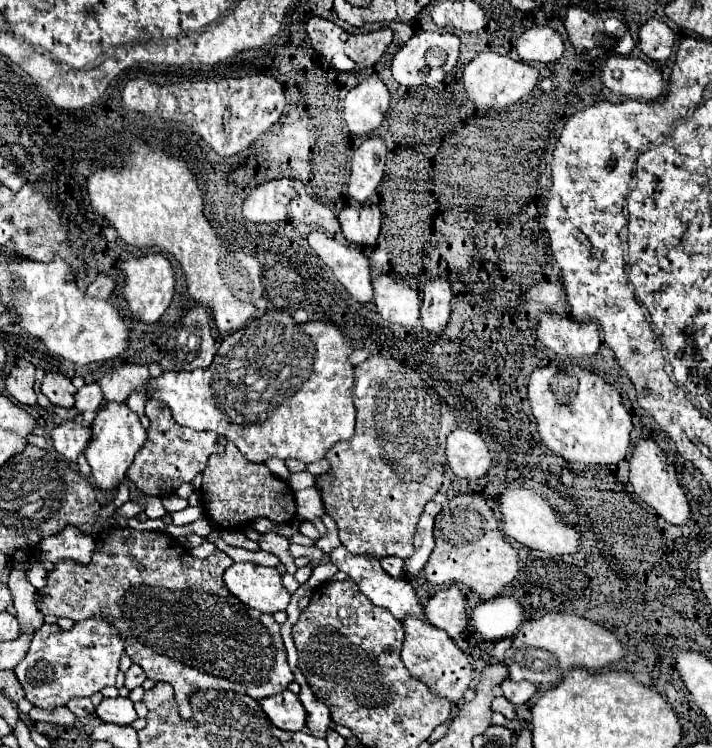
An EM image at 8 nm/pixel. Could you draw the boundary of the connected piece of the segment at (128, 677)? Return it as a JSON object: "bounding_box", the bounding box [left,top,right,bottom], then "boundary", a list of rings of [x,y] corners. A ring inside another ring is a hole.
{"bounding_box":[125,664,147,690],"boundary":[[[133,664],[133,666],[131,666],[127,672],[125,672],[125,686],[127,686],[129,690],[133,690],[133,688],[141,686],[145,678],[147,678],[147,676],[145,676],[143,668],[139,668],[137,664]]]}

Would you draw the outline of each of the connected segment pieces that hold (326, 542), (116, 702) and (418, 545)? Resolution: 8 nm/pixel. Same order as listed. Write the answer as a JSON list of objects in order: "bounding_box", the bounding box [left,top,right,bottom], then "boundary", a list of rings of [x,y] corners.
[{"bounding_box":[317,514,341,554],"boundary":[[[325,514],[325,516],[322,517],[322,522],[327,526],[327,534],[317,540],[317,548],[321,548],[325,554],[329,554],[333,548],[337,548],[341,545],[341,542],[335,520]]]},{"bounding_box":[95,696,137,724],"boundary":[[[121,696],[103,698],[95,712],[101,718],[101,722],[107,722],[107,724],[131,724],[133,720],[137,720],[133,702],[129,698],[121,698]]]},{"bounding_box":[407,514,435,574],"boundary":[[[421,514],[421,520],[417,524],[417,532],[415,532],[415,554],[407,560],[407,574],[417,574],[423,564],[427,562],[427,558],[431,556],[435,548],[435,538],[433,538],[433,516],[429,514]]]}]

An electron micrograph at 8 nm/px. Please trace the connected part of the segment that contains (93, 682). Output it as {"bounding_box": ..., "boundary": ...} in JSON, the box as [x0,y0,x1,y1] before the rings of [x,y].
{"bounding_box":[15,618,125,710],"boundary":[[[87,618],[73,624],[71,630],[61,630],[57,624],[43,624],[31,648],[15,666],[15,674],[25,690],[25,698],[43,710],[65,706],[71,698],[93,696],[105,686],[115,686],[119,660],[125,652],[125,642],[119,630],[105,618]]]}

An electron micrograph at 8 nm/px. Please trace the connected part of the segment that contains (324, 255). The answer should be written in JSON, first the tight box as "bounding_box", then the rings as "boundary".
{"bounding_box":[307,231,373,302],"boundary":[[[313,231],[307,237],[317,256],[333,270],[337,280],[359,302],[369,302],[373,296],[369,260],[361,250],[347,244],[339,244],[323,232]]]}

